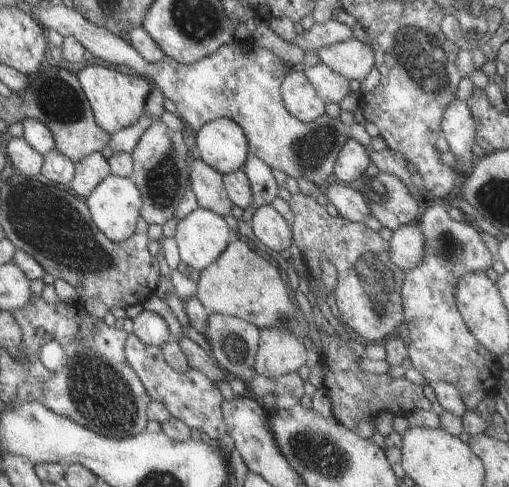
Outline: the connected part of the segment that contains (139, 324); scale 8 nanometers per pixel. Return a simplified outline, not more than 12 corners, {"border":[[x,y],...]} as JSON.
{"border":[[142,310],[132,319],[132,334],[158,346],[171,340],[164,319]]}

